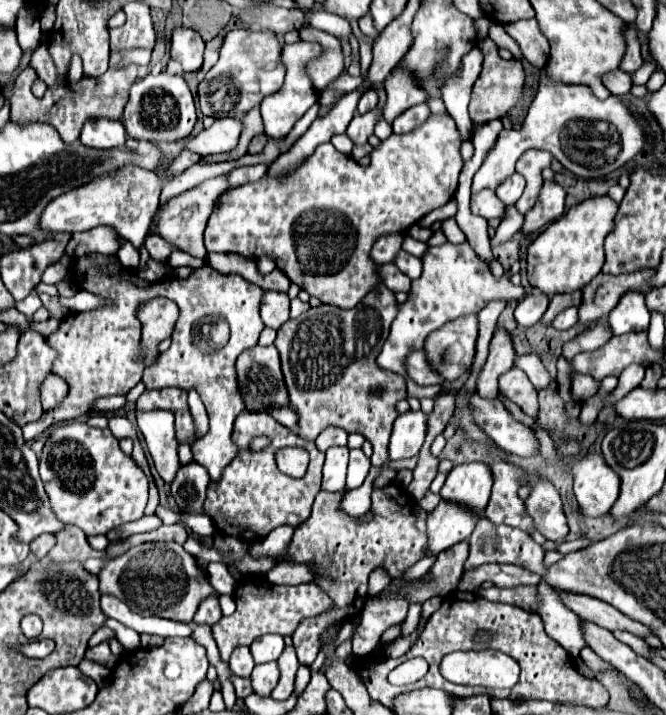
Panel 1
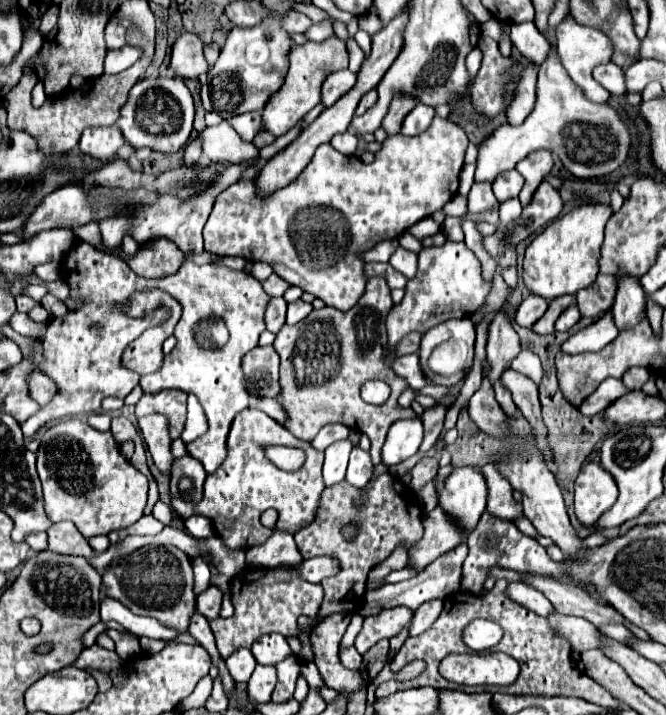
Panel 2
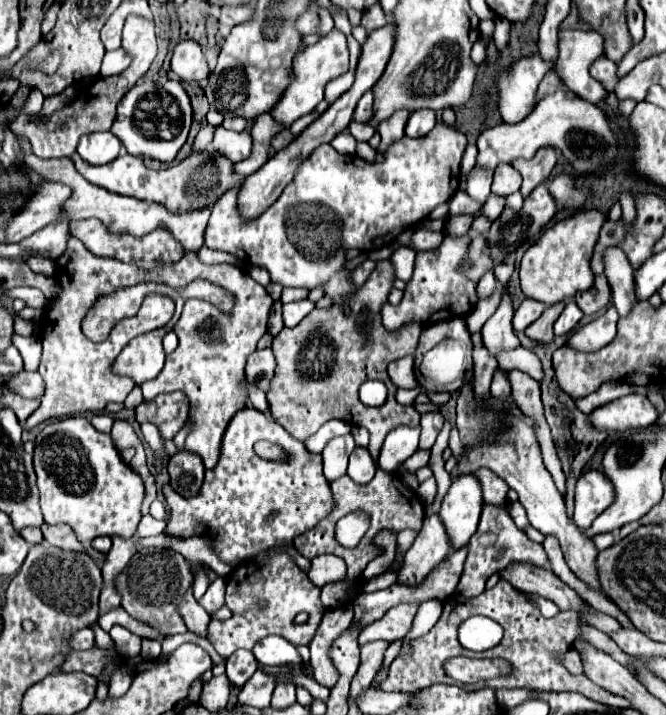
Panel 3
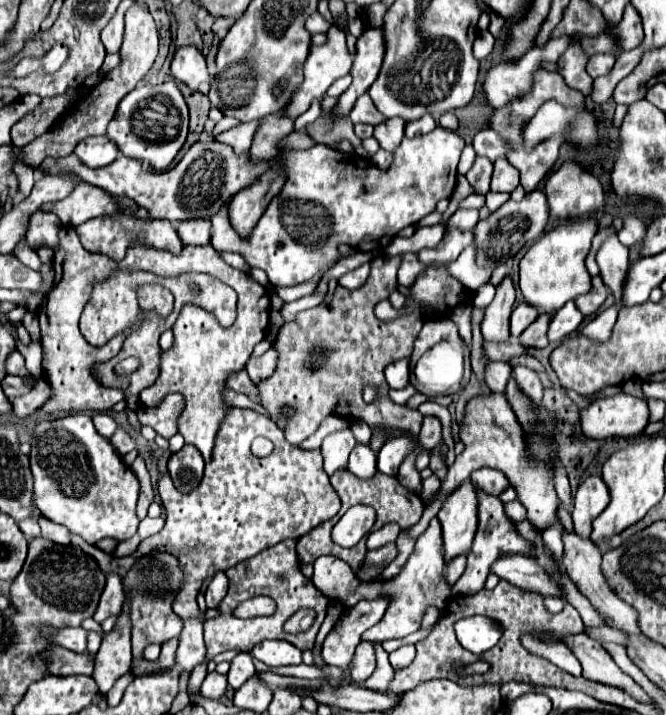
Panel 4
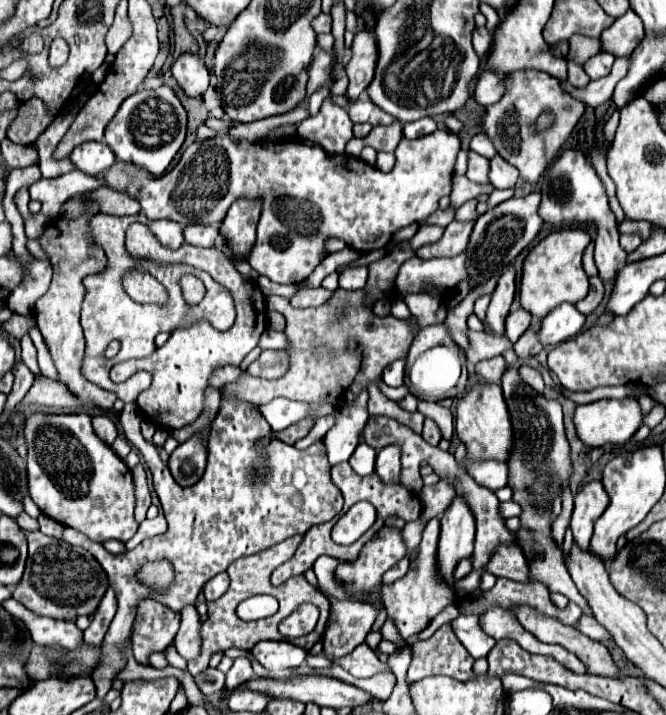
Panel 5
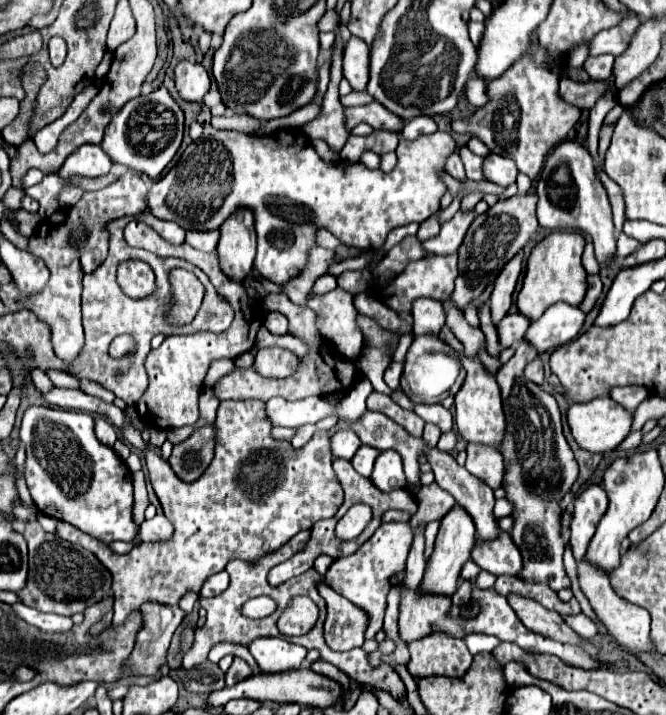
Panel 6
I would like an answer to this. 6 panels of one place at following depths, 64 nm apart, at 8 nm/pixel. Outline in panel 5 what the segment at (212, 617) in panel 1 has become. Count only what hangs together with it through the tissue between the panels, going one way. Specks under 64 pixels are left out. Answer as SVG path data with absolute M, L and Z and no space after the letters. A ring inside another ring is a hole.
M220 572L220 574L216 574L214 578L210 578L210 580L206 582L206 586L204 586L206 602L212 602L212 600L216 600L218 596L222 596L222 594L228 590L228 584L230 584L230 580L228 580L228 574L226 574L226 572Z

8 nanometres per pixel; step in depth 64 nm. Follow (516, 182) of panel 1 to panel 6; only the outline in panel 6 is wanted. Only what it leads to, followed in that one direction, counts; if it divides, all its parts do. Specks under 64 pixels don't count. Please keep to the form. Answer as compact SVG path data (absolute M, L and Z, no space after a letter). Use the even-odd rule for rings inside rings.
M488 154L484 158L482 172L484 172L486 180L496 182L496 184L500 184L504 188L510 186L516 180L516 174L518 174L514 160L506 158L506 156L500 156L500 154Z

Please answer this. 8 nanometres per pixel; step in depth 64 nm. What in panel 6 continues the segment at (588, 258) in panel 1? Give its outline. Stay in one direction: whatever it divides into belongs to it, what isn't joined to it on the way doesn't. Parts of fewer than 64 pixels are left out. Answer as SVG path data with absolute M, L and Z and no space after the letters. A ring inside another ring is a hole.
M552 232L542 242L538 242L528 258L524 284L516 300L518 312L524 314L528 320L538 320L544 314L544 310L556 302L578 306L584 300L588 288L586 270L580 264L582 250L584 238L580 236L580 232Z

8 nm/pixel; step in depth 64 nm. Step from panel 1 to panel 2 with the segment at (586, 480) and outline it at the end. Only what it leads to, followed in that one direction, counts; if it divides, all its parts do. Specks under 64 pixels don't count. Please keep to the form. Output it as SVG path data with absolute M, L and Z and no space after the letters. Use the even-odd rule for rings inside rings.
M598 462L584 464L576 478L576 518L582 526L592 526L618 498L618 488L612 476Z

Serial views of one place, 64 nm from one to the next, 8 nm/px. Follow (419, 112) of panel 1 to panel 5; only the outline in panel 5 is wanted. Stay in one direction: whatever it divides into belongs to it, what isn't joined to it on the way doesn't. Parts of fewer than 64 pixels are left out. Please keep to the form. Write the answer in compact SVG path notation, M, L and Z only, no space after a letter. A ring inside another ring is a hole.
M422 118L414 122L406 122L402 132L404 132L404 138L420 138L424 134L432 134L432 130L436 130L436 122L432 118Z

